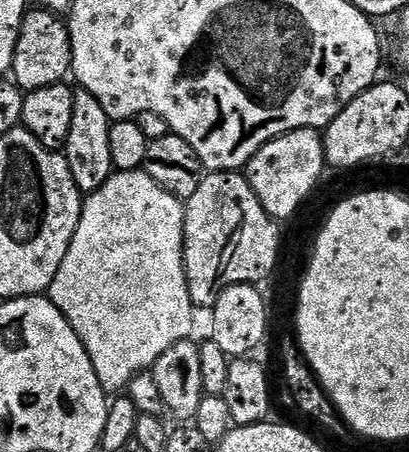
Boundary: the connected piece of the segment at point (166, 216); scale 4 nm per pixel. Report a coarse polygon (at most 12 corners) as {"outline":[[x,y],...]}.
{"outline":[[87,195],[50,297],[105,391],[192,330],[181,199]]}

